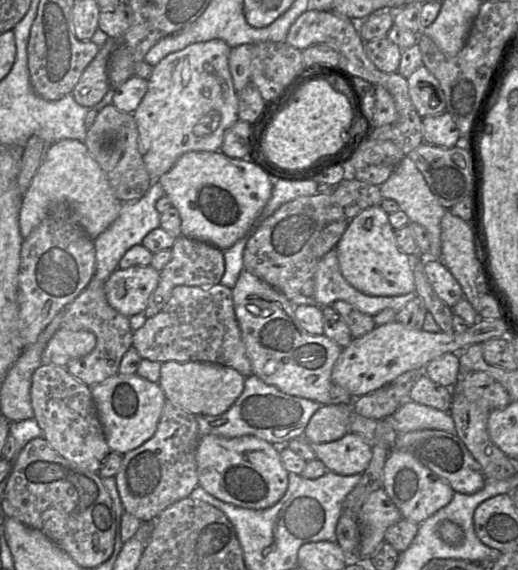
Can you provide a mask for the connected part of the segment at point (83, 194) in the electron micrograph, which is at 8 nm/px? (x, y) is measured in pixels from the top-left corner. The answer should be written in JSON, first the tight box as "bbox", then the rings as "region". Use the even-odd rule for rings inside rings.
{"bbox":[19,139,122,239],"region":[[[62,139],[53,143],[29,188],[24,193],[19,217],[21,236],[25,239],[56,206],[67,206],[78,225],[96,239],[119,215],[122,203],[114,194],[98,162],[84,141]]]}

